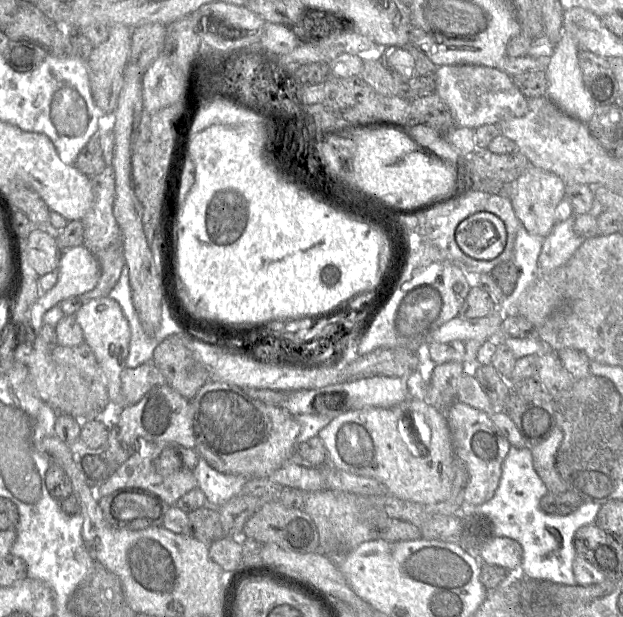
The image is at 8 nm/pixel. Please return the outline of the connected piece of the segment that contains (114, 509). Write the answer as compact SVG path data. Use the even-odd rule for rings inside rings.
M128 488L98 498L98 505L111 527L133 531L161 527L171 508L151 492Z

